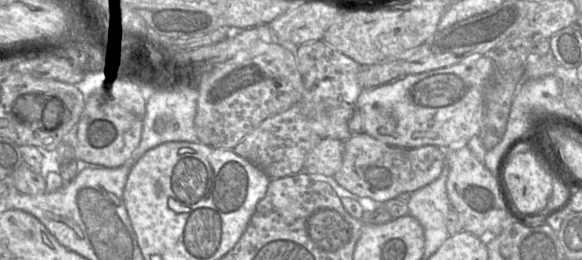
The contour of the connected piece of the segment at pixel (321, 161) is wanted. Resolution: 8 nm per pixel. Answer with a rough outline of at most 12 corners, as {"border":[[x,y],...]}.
{"border":[[324,138],[308,154],[304,171],[334,176],[343,141]]}

